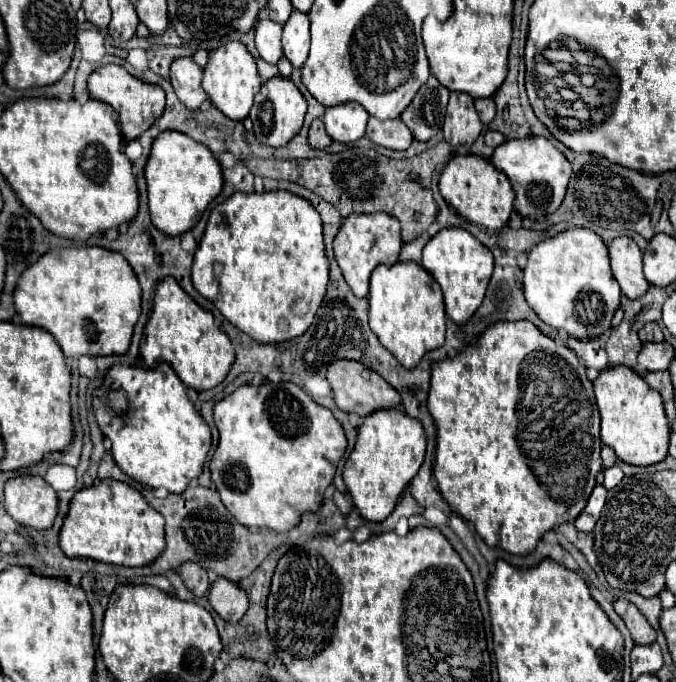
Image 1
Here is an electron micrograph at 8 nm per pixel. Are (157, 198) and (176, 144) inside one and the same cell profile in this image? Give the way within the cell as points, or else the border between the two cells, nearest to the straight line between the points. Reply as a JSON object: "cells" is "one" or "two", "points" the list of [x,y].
{"cells":"one","points":[[157,196]]}

